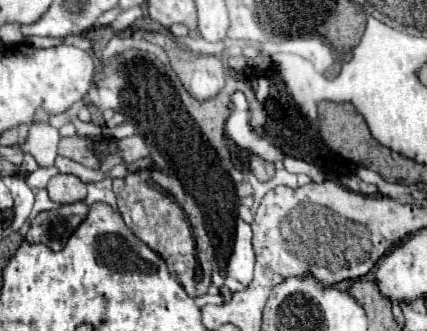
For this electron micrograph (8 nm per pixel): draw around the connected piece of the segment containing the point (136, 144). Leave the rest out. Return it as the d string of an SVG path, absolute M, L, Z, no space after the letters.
M133 135L133 137L127 137L127 139L121 139L121 157L127 163L139 161L139 159L147 159L149 157L147 141L141 135Z

